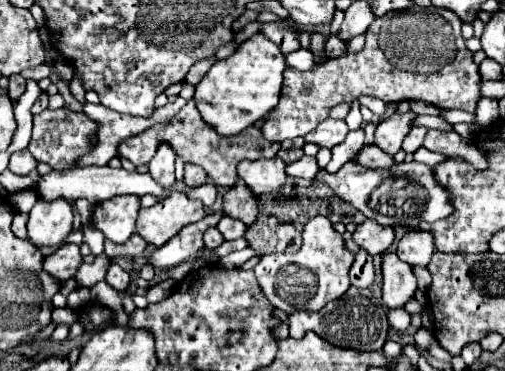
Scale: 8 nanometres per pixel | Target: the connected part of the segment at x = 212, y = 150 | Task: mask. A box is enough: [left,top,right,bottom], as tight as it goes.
[119,100,281,188]

